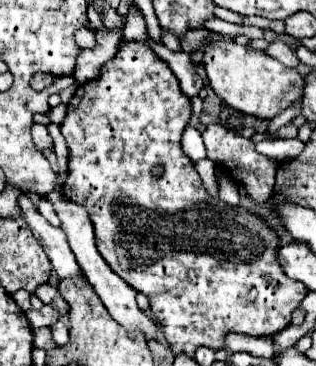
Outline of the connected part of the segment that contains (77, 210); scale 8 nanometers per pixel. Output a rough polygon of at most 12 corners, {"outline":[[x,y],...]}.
{"outline":[[62,190],[44,194],[94,292],[126,330],[154,336],[136,292],[94,244],[84,206]]}

